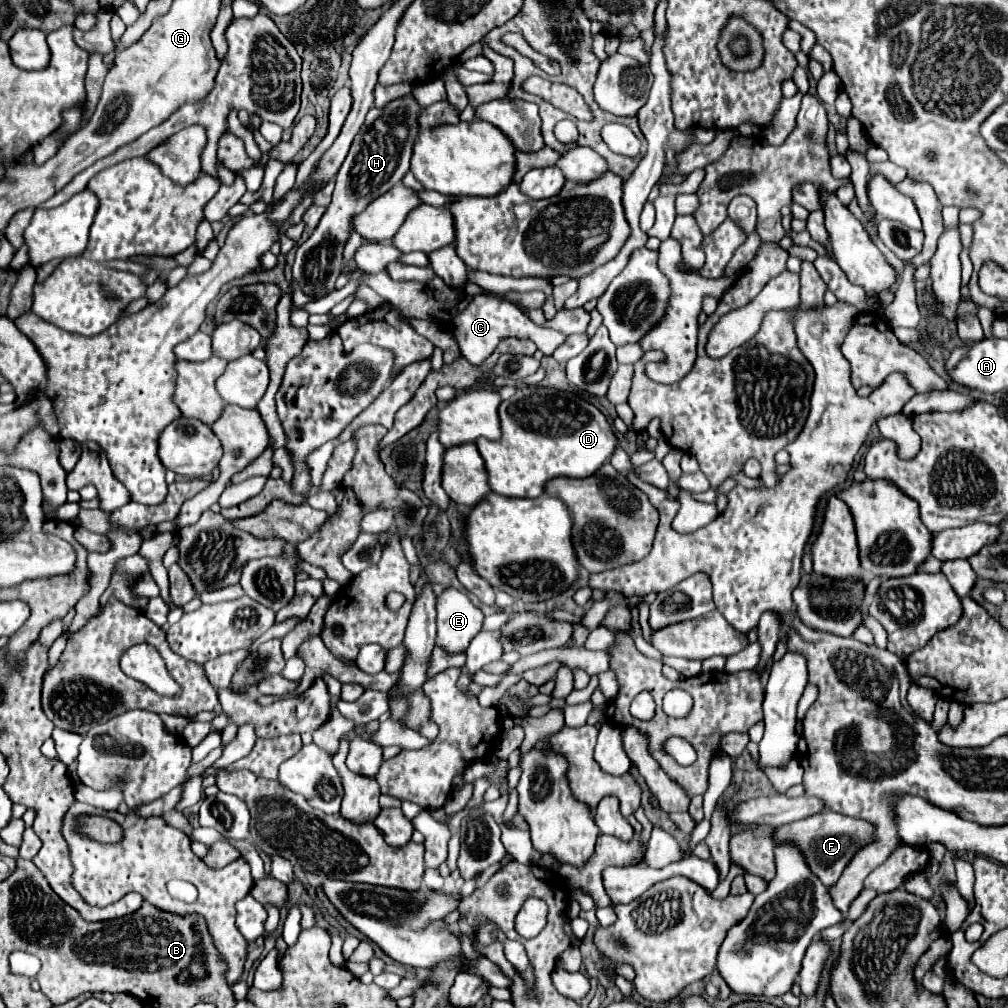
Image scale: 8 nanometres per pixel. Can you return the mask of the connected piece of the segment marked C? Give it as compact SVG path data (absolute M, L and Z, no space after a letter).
M474 296L472 304L460 312L450 324L448 324L448 330L454 332L458 344L460 344L460 350L464 354L464 358L470 362L470 364L482 364L492 352L494 348L498 346L498 342L502 338L524 338L524 340L532 340L538 350L546 356L554 354L554 350L566 340L564 334L556 332L556 330L548 330L548 328L542 328L542 326L536 326L528 316L524 316L524 312L510 304L510 302L504 302L504 300L498 300L494 296Z

